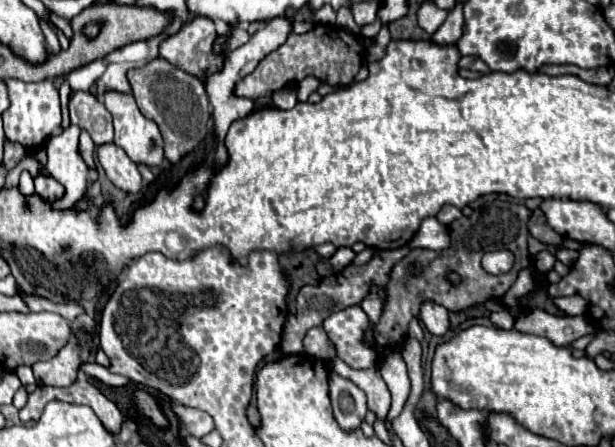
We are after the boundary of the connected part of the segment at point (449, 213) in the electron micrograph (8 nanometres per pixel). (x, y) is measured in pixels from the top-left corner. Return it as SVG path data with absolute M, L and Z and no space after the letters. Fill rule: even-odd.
M444 205L444 207L440 209L440 213L436 215L436 219L438 219L442 225L448 225L450 221L454 221L454 219L458 219L458 217L462 217L462 211L460 211L458 207L454 207L454 205Z

